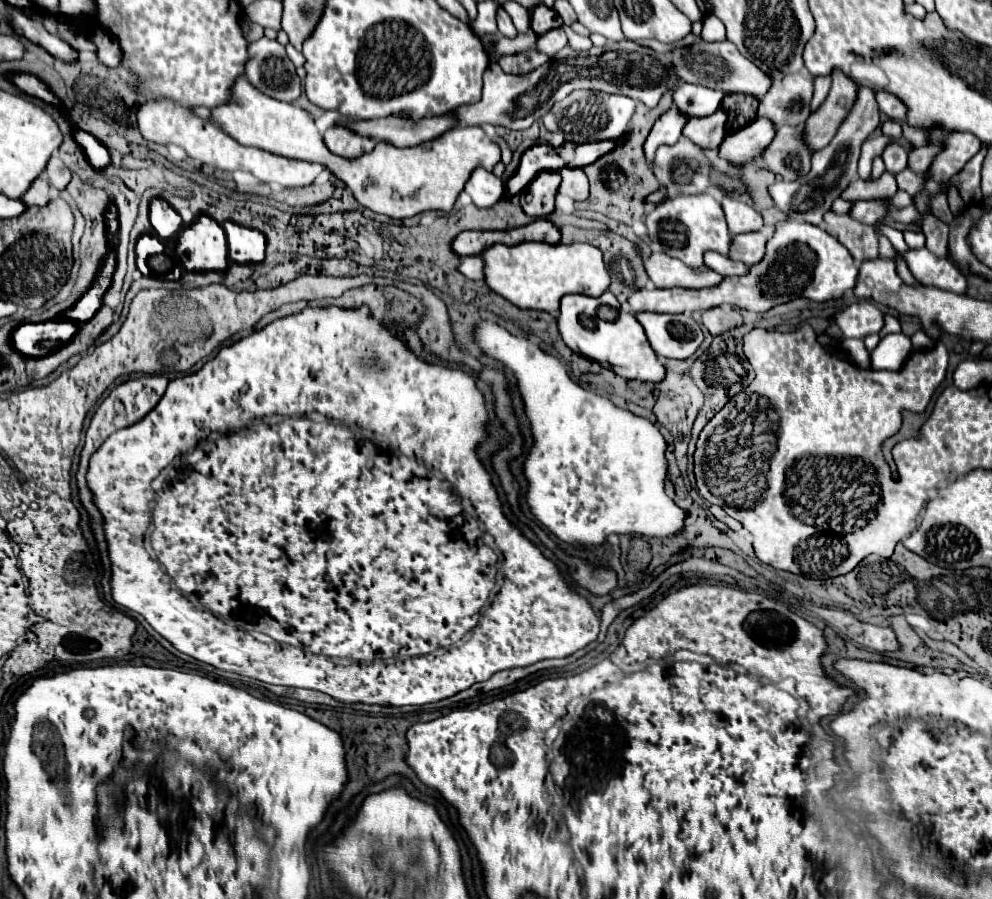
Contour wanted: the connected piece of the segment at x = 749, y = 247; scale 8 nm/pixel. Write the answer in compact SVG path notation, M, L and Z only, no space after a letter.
M742 233L732 237L728 257L732 261L742 261L744 265L750 267L764 257L764 249L766 249L766 237L762 233Z

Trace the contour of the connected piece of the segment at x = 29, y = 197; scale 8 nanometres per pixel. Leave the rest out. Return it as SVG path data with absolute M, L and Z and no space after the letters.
M40 177L38 181L32 183L32 187L22 195L22 201L30 207L30 205L38 205L38 207L44 207L48 205L52 199L50 195L50 183L46 177Z

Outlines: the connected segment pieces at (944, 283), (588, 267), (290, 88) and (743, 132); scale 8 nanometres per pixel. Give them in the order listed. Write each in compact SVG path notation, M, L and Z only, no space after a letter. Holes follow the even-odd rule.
M908 249L902 253L908 269L923 285L935 286L962 295L966 291L966 277L942 257L936 257L928 249Z
M498 243L492 245L490 249L484 249L480 255L484 257L486 265L484 283L520 309L536 309L536 311L546 311L550 315L558 315L560 297L568 293L598 297L610 285L602 253L586 243L570 243L570 245L520 243L512 247ZM586 289L598 289L598 291L586 291Z
M268 37L248 45L246 61L248 81L278 101L294 103L300 97L300 79L284 47Z
M758 117L748 127L736 131L734 135L728 135L724 143L720 145L720 157L728 159L734 165L748 163L758 157L770 145L774 139L774 123L766 121L766 117Z

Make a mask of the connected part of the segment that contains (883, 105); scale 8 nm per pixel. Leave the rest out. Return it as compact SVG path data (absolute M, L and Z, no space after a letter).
M880 91L880 93L876 93L876 101L878 101L880 111L884 111L890 119L902 121L906 117L906 107L902 105L902 101L896 95Z

